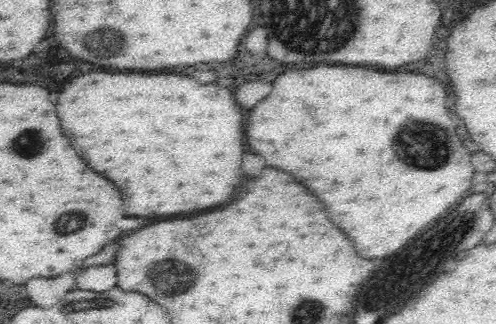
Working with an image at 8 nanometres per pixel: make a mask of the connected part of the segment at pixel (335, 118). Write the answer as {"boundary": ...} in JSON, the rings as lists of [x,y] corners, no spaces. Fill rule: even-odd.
{"boundary":[[[326,64],[310,68],[310,70],[290,70],[290,72],[278,76],[274,80],[274,88],[272,88],[270,98],[262,100],[248,114],[246,134],[248,134],[248,146],[252,148],[252,152],[264,156],[264,160],[272,168],[280,168],[284,172],[288,168],[288,172],[294,172],[294,176],[298,180],[306,180],[300,184],[304,184],[312,194],[316,194],[320,198],[330,220],[338,228],[342,228],[344,234],[348,234],[348,238],[354,242],[354,250],[362,258],[368,258],[368,260],[390,256],[392,252],[400,250],[410,240],[414,240],[434,220],[440,220],[444,214],[452,210],[462,198],[469,194],[475,173],[474,166],[470,161],[472,156],[466,150],[466,146],[462,144],[460,136],[456,136],[458,134],[456,124],[450,122],[450,112],[446,108],[446,92],[444,92],[442,84],[432,80],[430,76],[424,76],[424,74],[412,74],[412,72],[386,74],[386,72],[376,72],[376,70],[368,70],[362,66],[326,66]]]}

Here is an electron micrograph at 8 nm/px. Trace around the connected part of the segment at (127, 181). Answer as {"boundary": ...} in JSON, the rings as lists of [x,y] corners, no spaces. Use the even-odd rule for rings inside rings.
{"boundary":[[[88,72],[88,74],[82,74],[82,76],[78,76],[78,78],[74,78],[74,80],[72,80],[72,82],[70,82],[70,84],[66,84],[66,86],[64,86],[64,90],[62,90],[62,92],[60,92],[60,94],[58,94],[58,102],[56,102],[56,110],[58,110],[58,118],[60,118],[60,124],[62,124],[62,132],[64,132],[64,136],[66,136],[66,138],[68,138],[68,140],[70,140],[70,144],[72,144],[72,148],[74,148],[74,150],[76,150],[76,152],[78,152],[78,156],[80,156],[80,158],[82,158],[82,160],[84,160],[84,162],[86,162],[86,164],[88,164],[88,166],[90,166],[90,168],[92,168],[92,170],[96,170],[96,172],[98,172],[98,174],[100,174],[100,176],[104,176],[104,178],[108,178],[108,180],[112,180],[112,182],[114,182],[114,184],[116,184],[116,186],[118,186],[118,190],[120,190],[120,192],[122,192],[122,194],[124,194],[124,196],[126,196],[126,198],[128,198],[128,200],[130,200],[130,202],[132,202],[132,204],[130,204],[130,210],[132,210],[132,212],[124,212],[124,214],[128,214],[128,216],[178,216],[178,214],[188,214],[188,212],[196,212],[196,210],[204,210],[204,208],[210,208],[210,206],[218,206],[218,204],[224,204],[224,202],[226,202],[226,200],[230,200],[230,196],[232,196],[232,194],[234,194],[234,192],[236,192],[236,186],[238,186],[238,184],[240,184],[240,182],[242,182],[242,180],[240,180],[240,178],[242,178],[242,176],[240,176],[240,174],[242,174],[242,172],[240,172],[240,162],[242,162],[242,156],[244,156],[244,122],[242,122],[242,110],[240,110],[240,106],[238,106],[238,104],[236,104],[236,102],[234,102],[234,96],[232,96],[232,92],[230,92],[230,90],[228,90],[228,88],[220,88],[220,86],[218,86],[218,84],[204,84],[204,86],[200,86],[200,84],[196,84],[196,82],[194,82],[194,80],[192,80],[192,78],[188,78],[188,76],[174,76],[174,74],[172,74],[172,76],[168,76],[168,74],[110,74],[110,72]],[[138,198],[140,198],[140,200],[142,200],[142,208],[140,208],[140,210],[138,210],[138,212],[134,212],[134,210],[136,210],[136,200],[138,200]]]}

